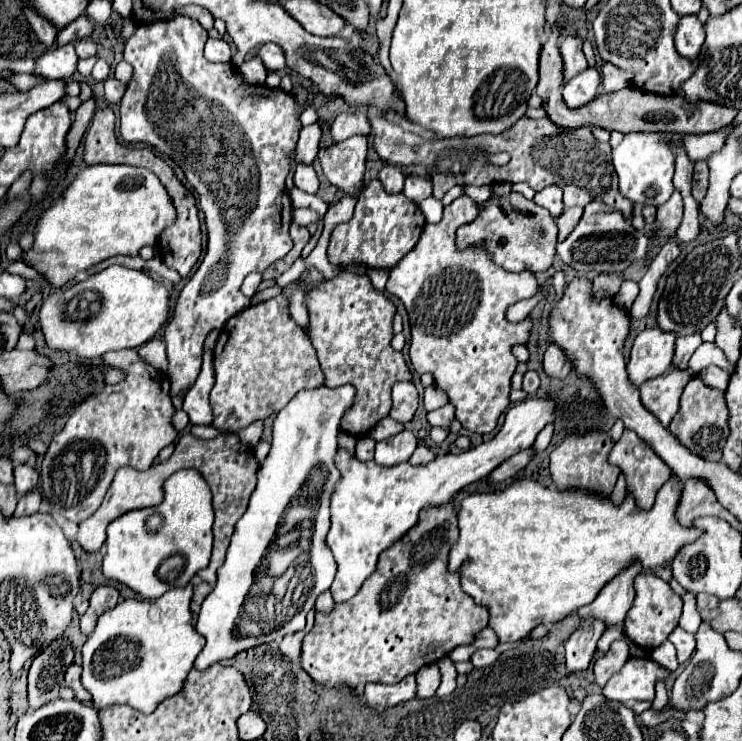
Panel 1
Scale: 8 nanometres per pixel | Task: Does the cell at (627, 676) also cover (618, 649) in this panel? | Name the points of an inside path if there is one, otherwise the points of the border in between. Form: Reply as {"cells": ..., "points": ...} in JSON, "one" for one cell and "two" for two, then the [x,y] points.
{"cells":"two","points":[[601,688],[605,686],[609,678],[613,677],[613,674],[621,670],[628,662],[629,657]]}

